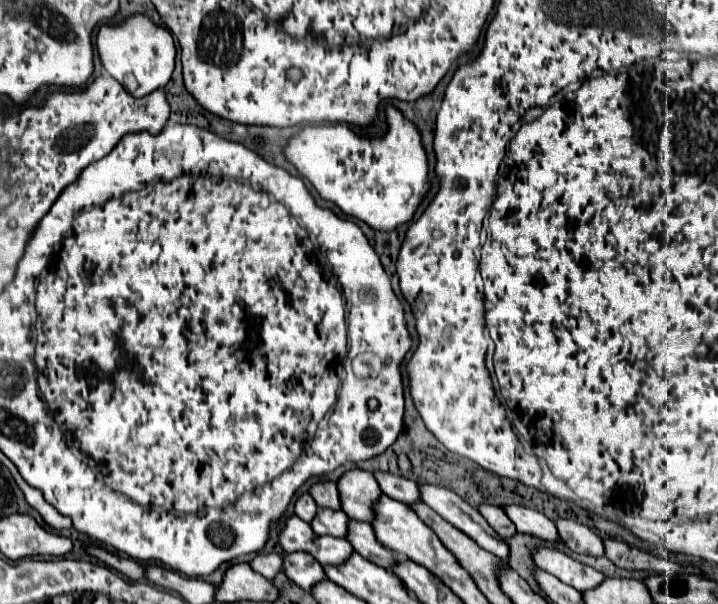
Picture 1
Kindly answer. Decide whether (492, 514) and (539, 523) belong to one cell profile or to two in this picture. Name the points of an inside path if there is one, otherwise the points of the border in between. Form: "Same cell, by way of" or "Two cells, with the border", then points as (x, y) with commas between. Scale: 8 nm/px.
Two cells, with the border (504, 508), (506, 515), (508, 515), (508, 517), (516, 524), (517, 530), (519, 532)

